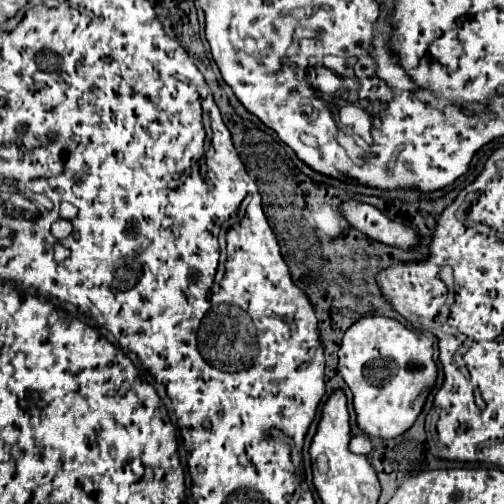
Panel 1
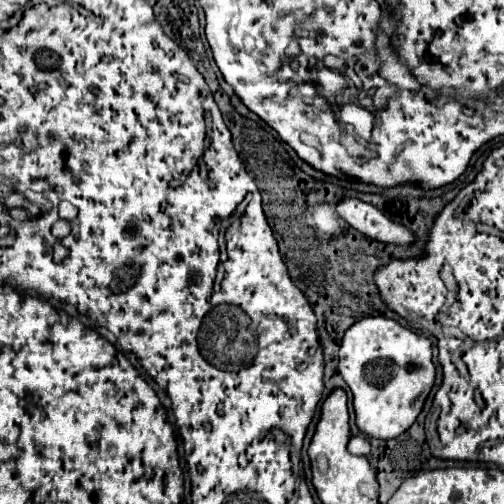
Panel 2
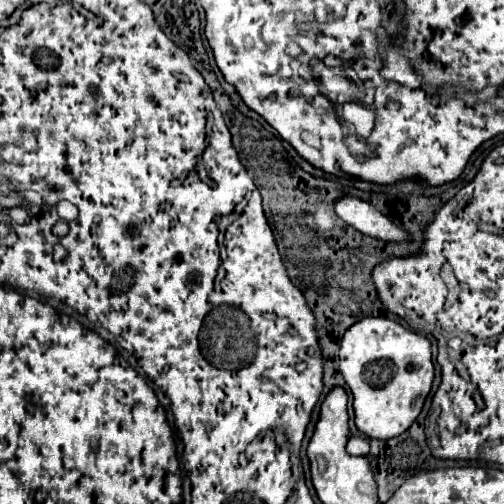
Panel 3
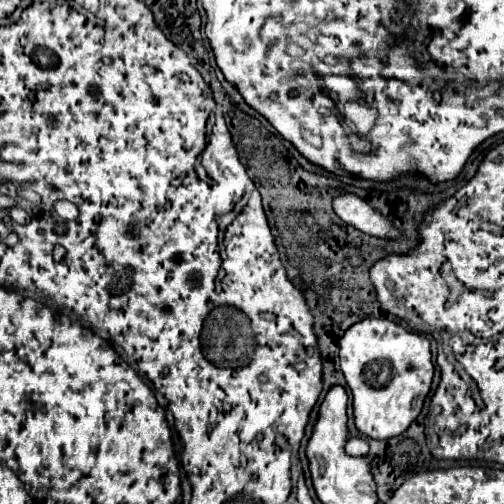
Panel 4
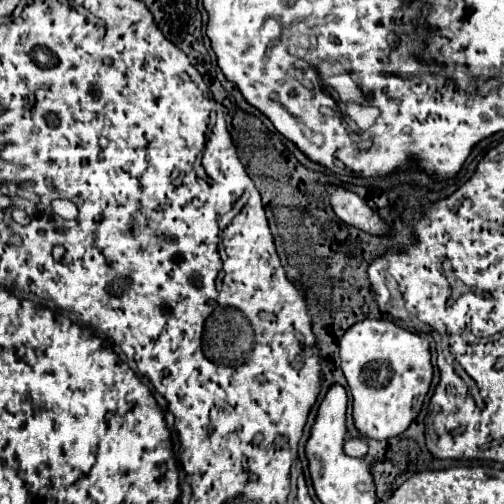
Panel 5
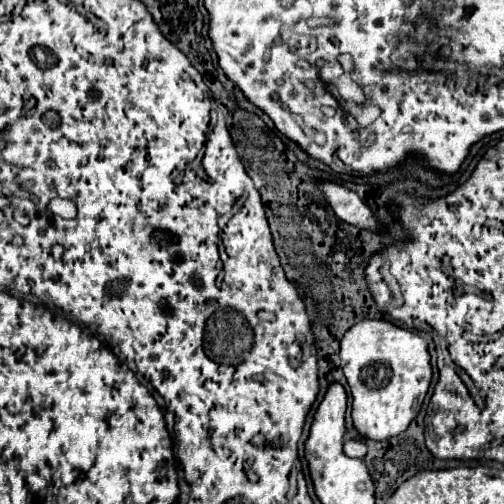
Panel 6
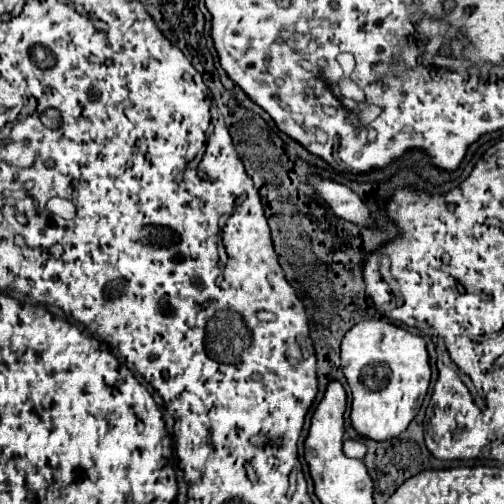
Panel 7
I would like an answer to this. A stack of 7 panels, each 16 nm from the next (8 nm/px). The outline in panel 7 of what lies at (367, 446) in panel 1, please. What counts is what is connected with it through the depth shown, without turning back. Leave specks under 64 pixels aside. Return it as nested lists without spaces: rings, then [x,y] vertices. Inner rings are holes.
[[[346,440],[344,442],[344,454],[348,458],[364,458],[366,446],[362,442],[356,442],[356,440]]]

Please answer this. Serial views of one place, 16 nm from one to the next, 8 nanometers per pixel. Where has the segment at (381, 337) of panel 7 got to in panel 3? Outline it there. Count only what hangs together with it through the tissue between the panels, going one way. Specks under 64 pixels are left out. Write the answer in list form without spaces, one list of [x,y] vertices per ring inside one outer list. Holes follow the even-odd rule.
[[[384,316],[364,318],[348,328],[340,340],[340,372],[354,396],[358,430],[378,440],[400,436],[416,420],[432,388],[430,340]]]

